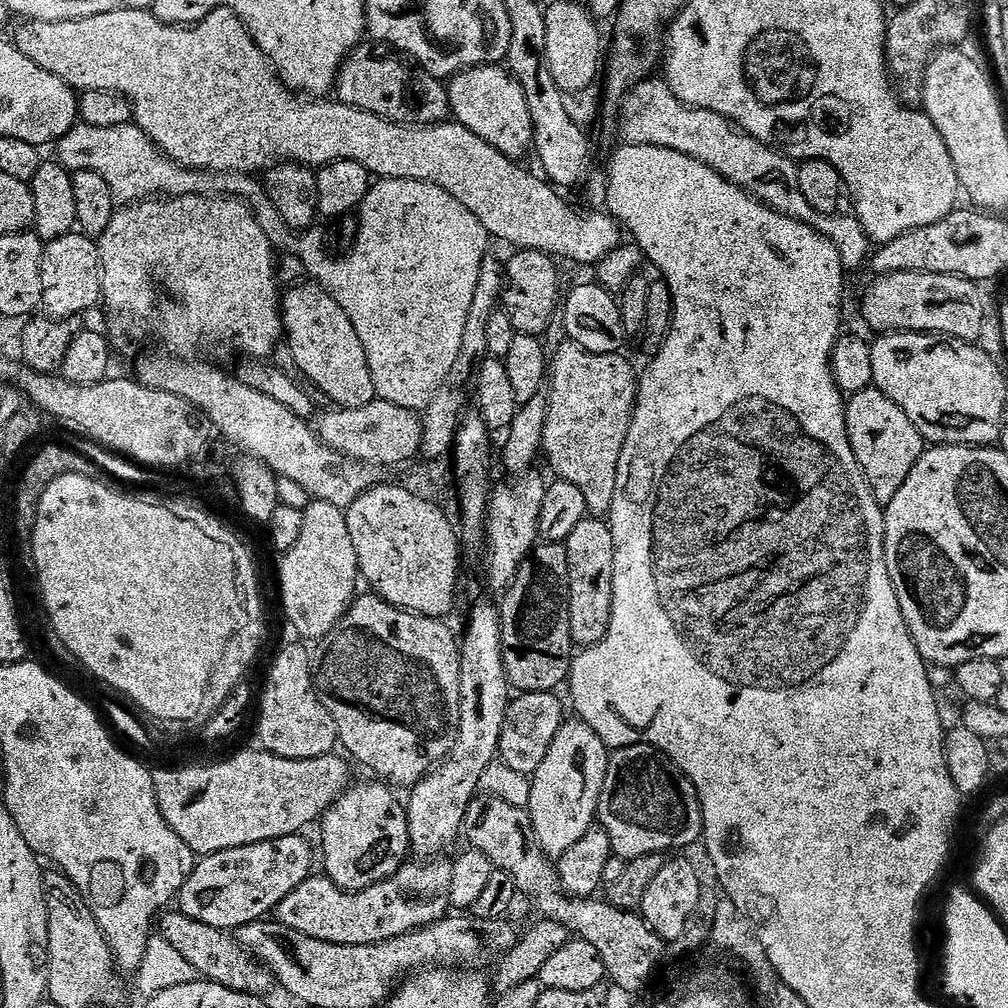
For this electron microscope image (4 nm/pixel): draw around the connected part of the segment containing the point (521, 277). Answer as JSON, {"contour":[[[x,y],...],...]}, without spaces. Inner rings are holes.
{"contour":[[[529,248],[513,251],[511,254],[513,256],[506,260],[503,311],[510,314],[510,322],[519,335],[543,337],[562,308],[560,272],[555,264],[557,261],[549,253],[535,252]]]}

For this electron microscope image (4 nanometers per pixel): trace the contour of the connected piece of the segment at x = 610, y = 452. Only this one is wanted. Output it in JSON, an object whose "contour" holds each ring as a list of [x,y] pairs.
{"contour":[[[565,339],[550,360],[548,417],[544,423],[542,452],[545,457],[548,455],[559,479],[574,482],[574,486],[582,490],[589,513],[596,518],[607,517],[614,506],[620,459],[636,415],[638,371],[626,357],[624,354],[594,354],[573,340]]]}

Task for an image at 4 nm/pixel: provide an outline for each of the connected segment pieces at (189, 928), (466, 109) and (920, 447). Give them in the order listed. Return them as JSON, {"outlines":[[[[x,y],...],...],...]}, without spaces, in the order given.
{"outlines":[[[[170,910],[159,917],[158,932],[186,962],[189,962],[197,975],[209,983],[259,997],[267,996],[273,989],[277,989],[278,981],[272,972],[253,959],[233,935],[221,928],[207,926],[206,923],[198,922],[179,910]]],[[[484,64],[480,68],[470,68],[467,72],[460,72],[459,75],[451,77],[447,90],[450,112],[455,123],[466,126],[466,130],[478,134],[482,142],[490,142],[494,150],[507,156],[524,158],[520,156],[526,155],[528,151],[533,151],[536,130],[532,126],[530,106],[526,104],[526,94],[522,86],[512,77],[507,67],[500,64]]],[[[875,386],[855,393],[847,401],[846,411],[848,437],[854,454],[868,479],[868,485],[872,487],[874,498],[880,505],[887,506],[924,455],[926,441],[903,410]]]]}

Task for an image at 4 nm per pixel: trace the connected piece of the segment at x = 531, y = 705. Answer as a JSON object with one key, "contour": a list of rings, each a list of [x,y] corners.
{"contour":[[[521,692],[509,703],[506,722],[502,726],[499,759],[512,770],[531,776],[535,775],[542,762],[545,761],[546,754],[550,754],[556,735],[566,722],[564,704],[558,697],[556,692]]]}

